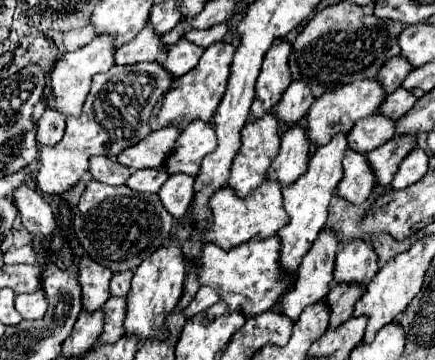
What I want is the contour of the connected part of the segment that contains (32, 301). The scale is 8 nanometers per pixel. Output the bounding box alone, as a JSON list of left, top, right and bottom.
[16,289,46,319]

